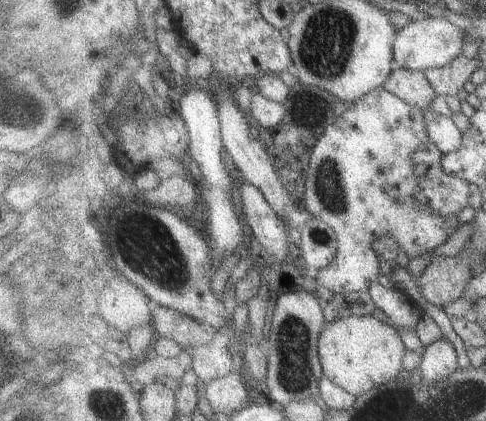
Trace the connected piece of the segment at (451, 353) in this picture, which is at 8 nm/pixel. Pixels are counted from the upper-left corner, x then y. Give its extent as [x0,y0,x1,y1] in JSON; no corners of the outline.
[422,337,458,385]

